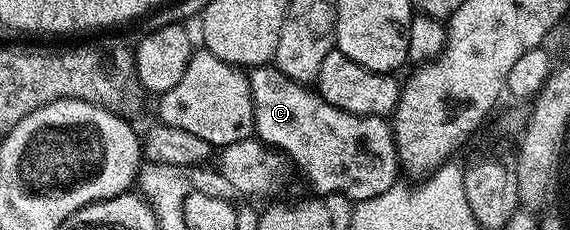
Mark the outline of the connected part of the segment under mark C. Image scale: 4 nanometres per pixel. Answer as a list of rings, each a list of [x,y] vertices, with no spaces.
[[[275,66],[250,68],[247,77],[256,139],[284,154],[287,160],[289,155],[290,162],[305,175],[305,180],[314,188],[314,193],[336,194],[347,197],[350,202],[360,202],[375,198],[398,183],[397,141],[393,139],[388,119],[380,116],[356,116],[347,110],[339,110],[339,106],[331,106],[331,102],[324,100],[312,87],[287,78]]]

